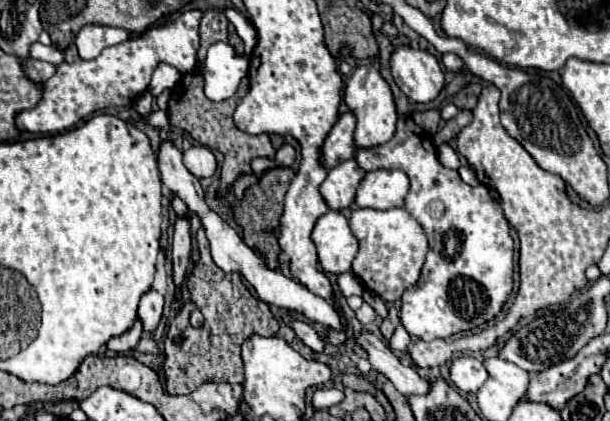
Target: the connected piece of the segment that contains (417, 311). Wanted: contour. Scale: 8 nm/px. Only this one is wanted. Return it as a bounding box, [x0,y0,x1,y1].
[356,115,514,341]

